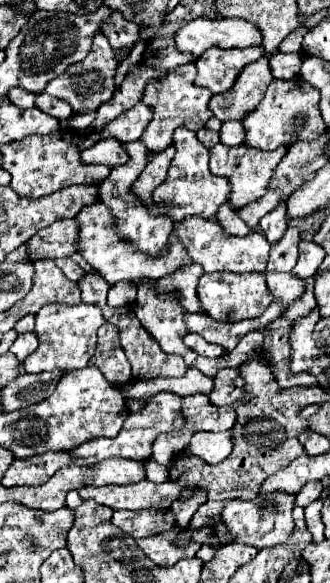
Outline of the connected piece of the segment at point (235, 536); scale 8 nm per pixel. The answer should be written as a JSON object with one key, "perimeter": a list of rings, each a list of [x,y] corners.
{"perimeter":[[[272,492],[272,494],[260,494],[256,500],[228,500],[220,518],[228,534],[232,536],[232,542],[250,544],[256,548],[270,548],[284,544],[292,534],[294,530],[292,508],[294,508],[292,494]]]}

